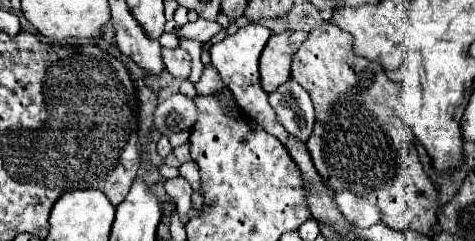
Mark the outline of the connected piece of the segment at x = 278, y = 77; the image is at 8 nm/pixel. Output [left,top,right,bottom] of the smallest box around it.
[260,31,304,93]

